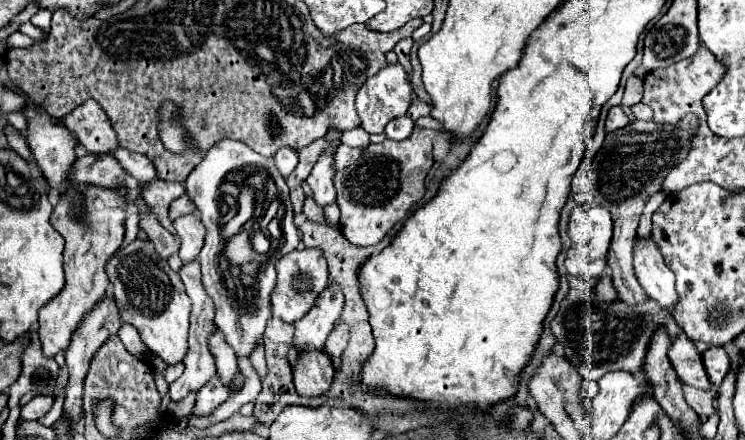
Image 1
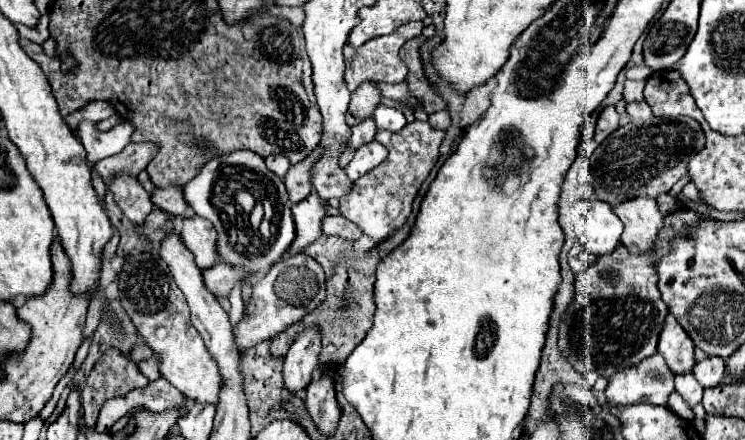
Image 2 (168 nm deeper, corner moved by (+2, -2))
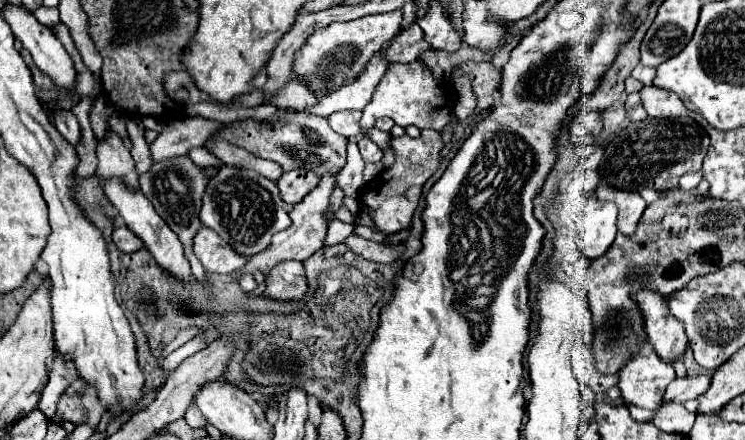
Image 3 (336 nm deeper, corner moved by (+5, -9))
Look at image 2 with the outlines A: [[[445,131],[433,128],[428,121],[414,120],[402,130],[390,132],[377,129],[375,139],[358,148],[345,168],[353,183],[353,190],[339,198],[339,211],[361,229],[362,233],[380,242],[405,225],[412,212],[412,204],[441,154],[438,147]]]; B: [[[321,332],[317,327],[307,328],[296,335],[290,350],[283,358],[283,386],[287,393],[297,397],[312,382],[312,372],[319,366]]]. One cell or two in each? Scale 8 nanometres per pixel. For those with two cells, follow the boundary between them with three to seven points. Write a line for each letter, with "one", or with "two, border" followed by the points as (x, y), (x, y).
A: two, border (375, 140), (379, 141), (385, 148), (387, 156), (353, 183)
B: one

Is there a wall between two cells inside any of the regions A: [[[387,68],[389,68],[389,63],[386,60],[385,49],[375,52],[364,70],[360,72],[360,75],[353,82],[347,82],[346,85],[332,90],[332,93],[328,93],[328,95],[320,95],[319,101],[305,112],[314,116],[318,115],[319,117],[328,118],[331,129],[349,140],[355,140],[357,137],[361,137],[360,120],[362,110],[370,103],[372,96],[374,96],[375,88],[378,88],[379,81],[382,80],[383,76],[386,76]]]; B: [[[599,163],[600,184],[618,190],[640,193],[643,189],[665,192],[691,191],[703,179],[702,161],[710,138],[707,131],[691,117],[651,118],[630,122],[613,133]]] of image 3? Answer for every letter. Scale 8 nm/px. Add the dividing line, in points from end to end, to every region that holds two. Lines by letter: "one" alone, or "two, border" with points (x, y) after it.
A: two, border (361, 111), (357, 109), (344, 109), (334, 111), (327, 117)
B: two, border (700, 170), (686, 172), (679, 179), (679, 188)

